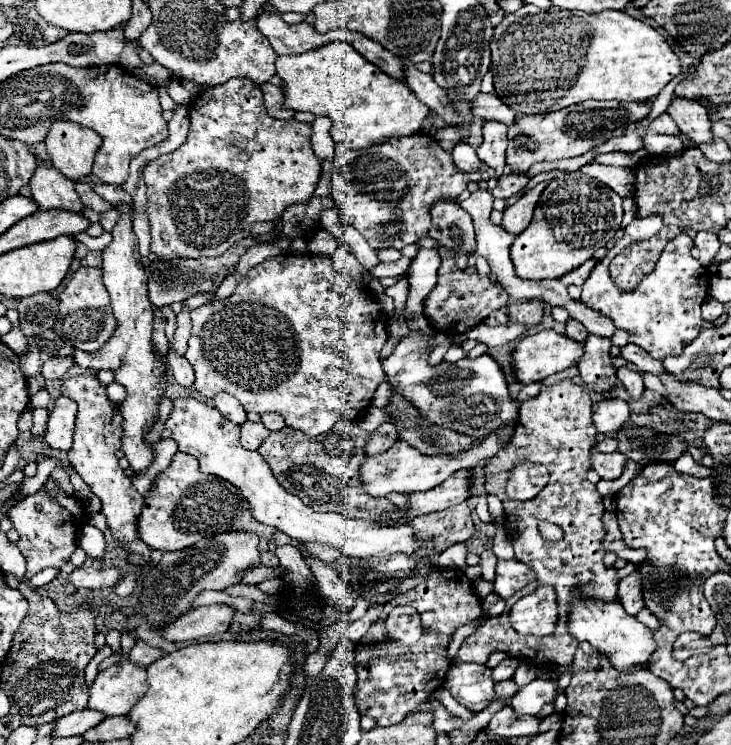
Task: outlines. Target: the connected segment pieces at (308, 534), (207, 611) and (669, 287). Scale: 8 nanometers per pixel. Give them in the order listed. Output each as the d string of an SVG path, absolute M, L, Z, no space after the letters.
M174 398L172 404L174 404L172 412L164 426L168 430L172 430L172 438L178 442L178 450L194 456L200 462L202 472L214 474L214 476L220 476L220 478L232 482L244 494L244 498L250 502L252 516L258 522L276 526L278 530L286 532L294 540L320 542L326 546L334 546L334 550L338 550L340 554L352 556L352 558L364 558L364 560L388 558L392 554L414 554L416 550L422 550L422 548L436 552L434 540L432 538L428 538L428 540L414 538L412 526L398 526L398 528L384 526L382 528L372 522L344 518L342 514L314 512L300 498L296 498L294 494L288 494L278 484L272 470L268 468L264 458L260 458L258 452L250 452L240 446L240 442L238 442L240 426L228 422L226 418L222 418L222 414L216 408L204 404L196 398Z
M226 604L202 606L202 608L194 608L188 614L182 614L180 618L176 618L176 622L168 622L168 626L162 626L158 632L168 642L198 640L202 636L226 632L232 622L232 616L234 610Z
M658 214L634 218L626 226L626 236L620 242L616 242L610 248L608 256L594 266L588 280L582 284L582 298L580 298L586 306L612 318L618 328L628 330L632 334L630 342L634 342L636 346L640 346L652 358L658 360L662 360L666 354L680 354L696 338L696 334L700 334L700 328L704 326L700 316L700 306L708 296L710 276L708 270L690 254L694 246L692 238L686 232L682 232L674 240L670 240L660 260L656 262L652 276L644 278L644 282L634 292L618 290L618 286L612 282L608 274L608 264L628 244L632 244L634 240L652 238L658 234L660 228L662 228L662 218Z

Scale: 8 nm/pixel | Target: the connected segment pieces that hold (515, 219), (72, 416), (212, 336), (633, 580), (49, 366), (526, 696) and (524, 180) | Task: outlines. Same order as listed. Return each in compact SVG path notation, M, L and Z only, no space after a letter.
M542 182L542 184L534 186L532 190L524 192L522 198L520 198L516 204L512 204L512 206L508 206L508 208L504 210L504 218L502 218L504 230L508 230L510 234L518 236L518 234L530 224L534 206L536 206L536 202L538 202L544 186L546 186L546 182Z
M58 396L54 400L54 406L50 410L48 418L48 430L46 430L46 442L52 448L68 450L72 446L74 436L74 422L76 422L76 402L72 402L66 396Z
M280 254L280 256L272 256L266 258L262 264L250 268L250 272L246 274L244 280L240 280L240 284L236 286L234 294L224 298L224 300L216 300L212 304L204 304L196 310L190 312L192 316L192 336L188 342L188 352L186 352L186 360L192 364L194 372L196 372L196 382L194 388L204 396L204 398L214 398L220 390L236 396L240 400L240 404L244 406L246 412L258 412L258 414L266 414L266 412L278 412L284 422L290 428L298 428L308 436L318 436L328 432L336 422L340 422L346 416L358 414L362 408L370 406L370 400L378 388L378 384L384 380L384 370L380 366L380 350L386 344L386 324L384 324L384 314L380 312L374 294L368 290L364 290L358 282L354 282L350 276L338 274L332 266L332 260L328 256L294 256L294 254Z
M632 572L632 574L628 574L626 578L620 580L620 584L618 584L618 602L624 606L626 614L636 616L644 608L640 592L642 592L642 582L640 582L638 572Z
M50 358L50 360L42 366L40 374L42 374L46 380L62 378L62 376L66 374L66 370L68 370L72 364L74 364L72 358Z
M532 680L524 688L520 688L508 702L520 714L538 714L544 704L550 704L558 694L558 680Z
M504 172L504 174L498 178L498 184L496 184L496 188L492 190L492 194L494 194L494 198L506 200L506 198L510 198L512 194L524 190L526 184L528 184L528 176L524 176L524 174L514 174L514 172Z

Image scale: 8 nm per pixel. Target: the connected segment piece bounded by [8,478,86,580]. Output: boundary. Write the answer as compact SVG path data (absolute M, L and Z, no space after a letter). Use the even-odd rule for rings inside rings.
M48 478L42 490L38 490L32 496L26 496L24 500L20 500L10 508L8 518L12 522L12 528L20 536L16 546L20 548L26 560L26 574L24 574L26 580L48 566L62 568L68 562L70 554L76 550L78 532L86 520L84 516L86 516L86 510L84 510L84 504L80 504L80 498L66 494L54 478ZM36 504L42 506L40 512L36 510Z

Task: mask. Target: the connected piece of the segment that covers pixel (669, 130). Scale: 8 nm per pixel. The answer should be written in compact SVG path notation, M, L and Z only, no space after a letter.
M662 114L650 123L650 128L661 134L678 134L680 136L680 130L676 126L676 122L672 122L670 116Z

